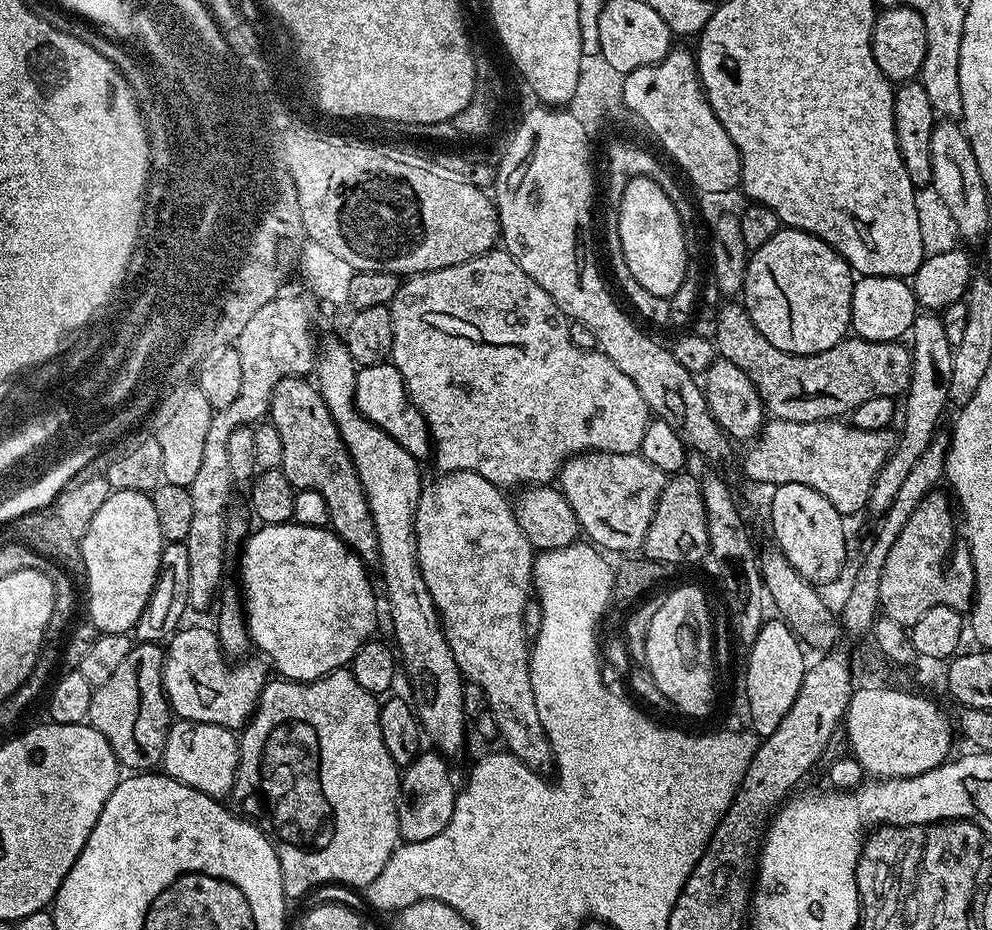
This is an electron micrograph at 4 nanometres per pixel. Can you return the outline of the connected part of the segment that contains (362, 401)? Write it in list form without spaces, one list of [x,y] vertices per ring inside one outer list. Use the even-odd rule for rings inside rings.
[[[385,362],[360,368],[356,373],[356,385],[354,394],[356,408],[360,415],[375,428],[385,432],[402,450],[409,452],[417,462],[427,461],[430,456],[430,437],[428,424],[422,418],[422,414],[412,404],[408,391],[404,389],[404,379],[395,364]]]

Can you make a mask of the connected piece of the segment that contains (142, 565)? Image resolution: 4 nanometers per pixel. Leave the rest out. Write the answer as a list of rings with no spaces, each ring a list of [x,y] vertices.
[[[125,488],[110,492],[94,514],[80,547],[82,569],[88,579],[88,616],[97,633],[128,634],[135,629],[151,598],[165,543],[149,493]]]

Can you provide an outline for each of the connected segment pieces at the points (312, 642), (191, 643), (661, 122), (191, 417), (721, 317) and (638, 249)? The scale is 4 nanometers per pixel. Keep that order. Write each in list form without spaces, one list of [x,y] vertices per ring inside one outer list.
[[[295,522],[285,524],[265,524],[257,527],[256,532],[244,540],[242,549],[244,553],[240,556],[240,580],[244,583],[244,594],[242,590],[242,600],[246,605],[246,619],[248,634],[251,643],[256,648],[260,647],[266,655],[272,659],[272,664],[277,668],[279,675],[285,680],[293,681],[297,684],[310,684],[314,680],[320,680],[328,676],[337,668],[351,665],[354,654],[364,644],[364,641],[373,635],[376,628],[376,600],[372,594],[372,584],[368,581],[368,572],[365,561],[361,560],[331,527],[315,528],[314,526],[302,526]]]
[[[181,627],[167,641],[164,667],[160,670],[160,683],[164,685],[164,697],[168,700],[169,709],[182,720],[210,722],[233,730],[243,729],[251,719],[260,691],[266,683],[263,666],[250,659],[241,659],[230,666],[211,627]]]
[[[680,46],[673,47],[662,62],[627,73],[623,107],[656,135],[657,142],[672,155],[694,187],[704,192],[728,192],[739,185],[740,152],[704,97],[704,87],[696,74],[696,58],[689,49],[687,52]]]
[[[198,386],[192,388],[177,387],[176,392],[165,395],[162,403],[155,409],[156,429],[154,435],[158,447],[162,450],[163,483],[189,488],[198,474],[202,463],[202,450],[206,443],[206,434],[210,427],[210,418],[214,409],[206,402],[206,394]]]
[[[728,302],[716,316],[714,343],[723,359],[734,362],[764,399],[764,407],[775,419],[814,422],[847,417],[869,398],[900,398],[912,381],[909,345],[895,340],[874,342],[852,334],[830,350],[809,356],[778,350],[761,334],[740,302]]]
[[[636,180],[636,184],[628,188],[628,196],[622,198],[618,234],[621,235],[622,254],[638,286],[654,295],[667,297],[682,286],[689,261],[684,226],[678,218],[678,210],[674,210],[674,202],[666,198],[666,190],[648,184],[648,180]]]

